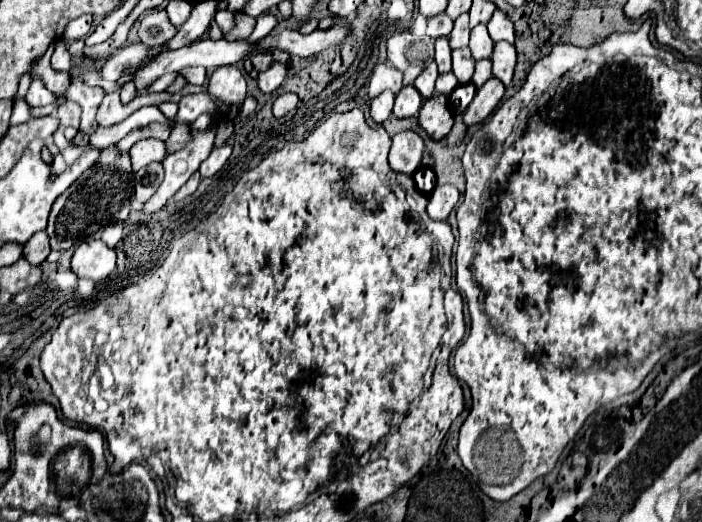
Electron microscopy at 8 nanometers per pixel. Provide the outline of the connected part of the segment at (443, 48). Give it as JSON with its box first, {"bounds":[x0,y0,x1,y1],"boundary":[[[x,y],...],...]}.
{"bounds":[435,37,451,73],"boundary":[[[439,37],[435,41],[435,63],[439,65],[439,73],[451,71],[451,47],[447,37]]]}

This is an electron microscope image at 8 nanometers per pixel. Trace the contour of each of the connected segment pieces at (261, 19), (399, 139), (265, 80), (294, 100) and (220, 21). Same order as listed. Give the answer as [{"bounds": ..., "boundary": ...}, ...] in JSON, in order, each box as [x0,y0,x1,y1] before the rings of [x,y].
[{"bounds":[247,15,277,44],"boundary":[[[259,15],[259,17],[257,17],[255,31],[247,37],[247,43],[254,44],[255,41],[259,41],[259,39],[267,37],[267,35],[273,31],[273,27],[275,27],[275,25],[277,25],[277,19],[275,19],[273,15]]]},{"bounds":[389,131,425,175],"boundary":[[[401,131],[393,137],[391,153],[389,153],[389,165],[397,173],[413,175],[423,159],[425,143],[415,131]]]},{"bounds":[259,65,287,93],"boundary":[[[271,65],[267,71],[259,73],[259,89],[263,93],[271,93],[281,87],[287,73],[287,65]]]},{"bounds":[273,93,299,117],"boundary":[[[283,93],[283,95],[279,95],[279,97],[275,99],[275,103],[273,103],[273,115],[275,115],[275,117],[283,117],[287,111],[295,109],[297,103],[299,103],[299,97],[297,97],[295,93]]]},{"bounds":[215,11,234,33],"boundary":[[[219,11],[216,13],[215,21],[218,26],[221,28],[223,33],[229,32],[233,27],[234,16],[231,12]]]}]

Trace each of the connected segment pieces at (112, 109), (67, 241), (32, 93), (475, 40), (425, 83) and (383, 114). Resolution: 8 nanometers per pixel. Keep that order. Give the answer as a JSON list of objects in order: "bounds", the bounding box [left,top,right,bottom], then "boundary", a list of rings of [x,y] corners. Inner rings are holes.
[{"bounds":[97,85,205,125],"boundary":[[[187,85],[183,91],[169,94],[167,92],[153,93],[146,96],[140,96],[134,98],[127,105],[123,105],[119,101],[119,93],[111,93],[103,99],[99,111],[97,111],[97,119],[99,119],[99,125],[115,125],[117,121],[123,121],[129,117],[136,110],[140,109],[143,106],[158,106],[160,103],[165,101],[172,101],[178,103],[187,93],[197,93],[197,91],[205,91],[205,87],[197,87],[197,85]]]},{"bounds":[47,147,135,251],"boundary":[[[107,147],[105,151],[101,151],[97,163],[91,169],[87,169],[53,203],[53,211],[49,215],[49,225],[47,225],[51,251],[67,251],[75,243],[105,229],[107,225],[125,221],[129,215],[133,191],[135,191],[133,169],[131,169],[129,153],[117,153],[113,147]]]},{"bounds":[25,78,67,107],"boundary":[[[33,78],[31,80],[31,84],[25,99],[31,107],[46,106],[53,103],[61,106],[64,105],[67,101],[66,97],[59,98],[54,95],[45,87],[44,83],[37,78]]]},{"bounds":[469,25,493,61],"boundary":[[[477,25],[471,29],[471,41],[469,41],[469,49],[473,53],[473,57],[477,61],[481,59],[487,59],[491,53],[493,53],[493,41],[489,37],[489,31],[485,25]]]},{"bounds":[415,63,437,99],"boundary":[[[431,63],[417,79],[415,79],[415,89],[421,93],[421,97],[423,99],[429,99],[435,91],[433,91],[433,87],[435,87],[435,81],[437,81],[437,65],[435,63]]]},{"bounds":[371,91,395,123],"boundary":[[[383,91],[379,97],[371,99],[371,117],[375,123],[383,123],[387,117],[391,117],[395,95],[391,91]]]}]

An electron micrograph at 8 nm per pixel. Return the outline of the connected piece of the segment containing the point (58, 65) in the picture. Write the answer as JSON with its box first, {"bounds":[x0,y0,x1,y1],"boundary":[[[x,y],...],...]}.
{"bounds":[51,39,71,71],"boundary":[[[59,39],[59,43],[55,43],[51,65],[57,71],[69,71],[69,67],[71,67],[71,53],[69,53],[69,49],[67,49],[63,39]]]}

